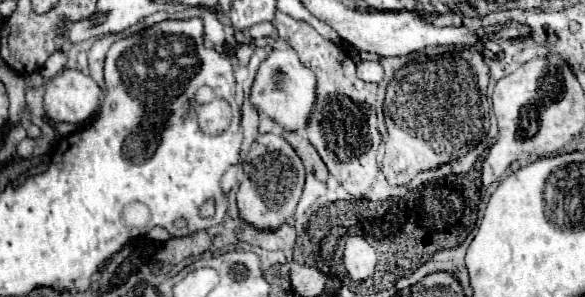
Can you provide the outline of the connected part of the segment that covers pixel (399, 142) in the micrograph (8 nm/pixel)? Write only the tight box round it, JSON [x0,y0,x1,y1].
[382,48,490,186]

